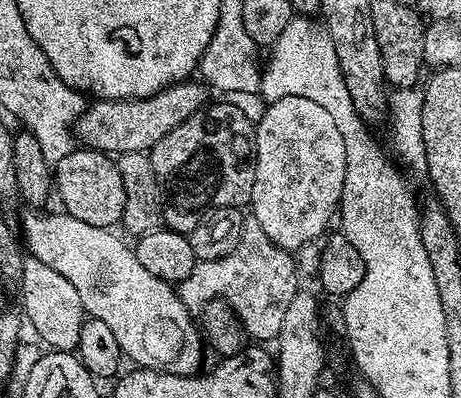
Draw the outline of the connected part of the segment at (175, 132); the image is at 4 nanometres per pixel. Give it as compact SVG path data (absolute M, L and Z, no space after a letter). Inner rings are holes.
M225 101L211 102L202 107L188 121L176 125L168 137L160 137L148 153L152 169L158 174L162 187L162 222L169 230L188 233L196 229L204 216L219 207L245 208L254 188L254 128L255 123L244 117L236 106Z

